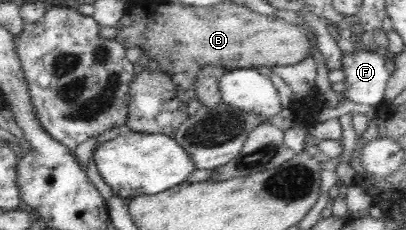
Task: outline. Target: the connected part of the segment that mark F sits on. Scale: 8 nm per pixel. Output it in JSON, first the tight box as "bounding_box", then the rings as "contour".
{"bounding_box":[341,44,390,108],"contour":[[[360,44],[352,56],[342,57],[346,91],[341,96],[355,104],[377,108],[383,101],[390,72],[378,52],[366,52]]]}

